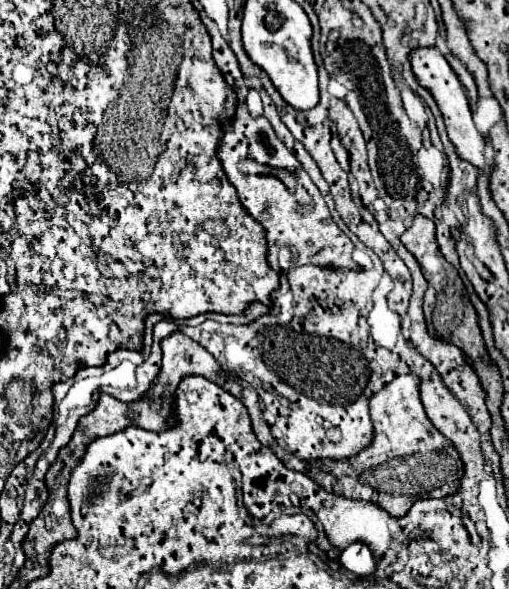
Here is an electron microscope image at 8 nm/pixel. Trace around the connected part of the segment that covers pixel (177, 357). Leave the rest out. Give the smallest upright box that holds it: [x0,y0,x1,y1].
[154,331,208,387]

